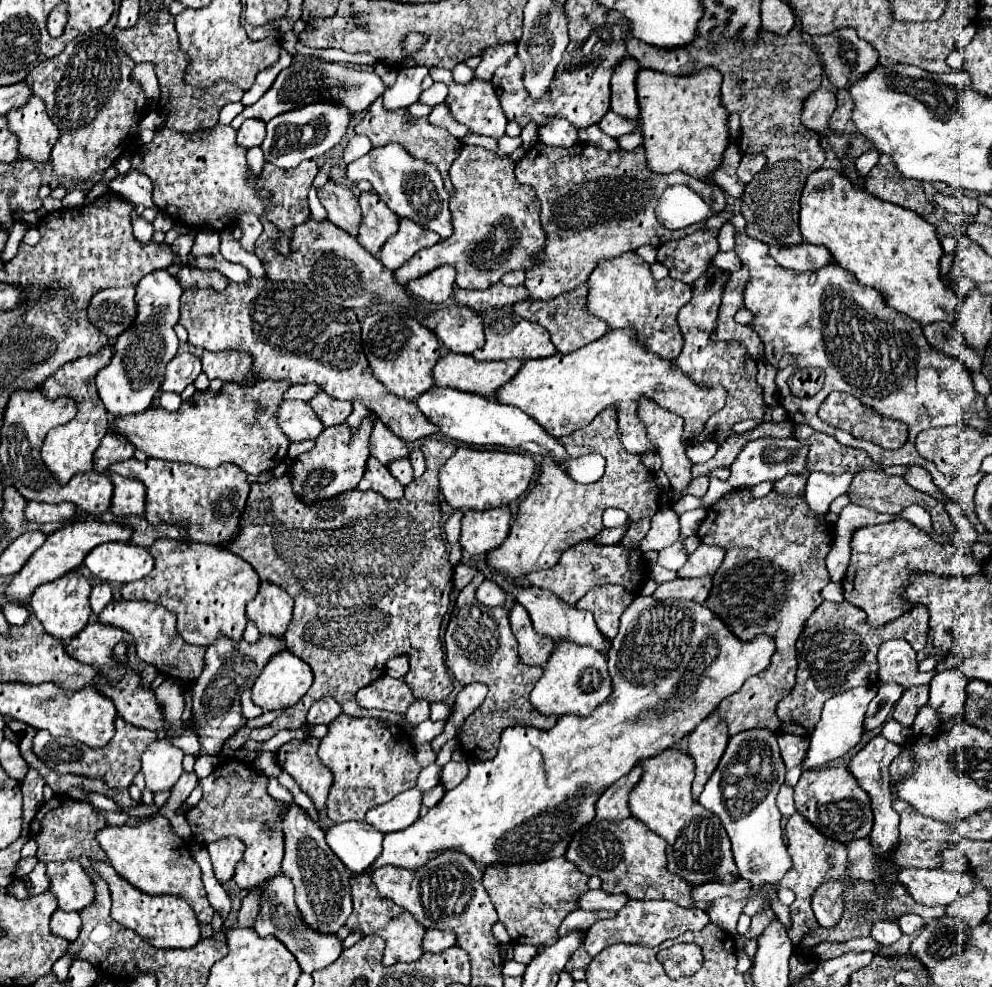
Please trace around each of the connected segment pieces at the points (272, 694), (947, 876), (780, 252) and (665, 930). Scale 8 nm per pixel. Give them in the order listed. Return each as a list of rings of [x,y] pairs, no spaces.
[[[283,650],[267,662],[263,674],[251,688],[251,700],[269,710],[283,710],[297,704],[313,682],[311,668],[291,652]]]
[[[905,868],[899,870],[897,882],[905,886],[915,902],[927,906],[949,906],[959,900],[959,896],[973,890],[973,878],[967,872],[947,872],[947,870],[923,870],[923,868]]]
[[[807,242],[803,246],[791,246],[791,248],[769,246],[769,254],[779,266],[793,270],[795,274],[815,272],[833,262],[831,254],[823,246],[813,246]]]
[[[629,900],[625,908],[617,912],[611,920],[597,920],[589,930],[585,938],[585,950],[591,956],[597,956],[603,948],[627,942],[627,944],[643,944],[643,946],[659,946],[661,942],[669,938],[677,938],[687,930],[703,930],[703,926],[709,924],[709,916],[705,910],[691,910],[683,908],[669,900]]]

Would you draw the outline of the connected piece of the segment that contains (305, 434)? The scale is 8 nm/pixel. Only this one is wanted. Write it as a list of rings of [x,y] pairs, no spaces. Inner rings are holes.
[[[285,400],[279,406],[277,422],[291,442],[311,440],[323,432],[323,424],[307,402]]]

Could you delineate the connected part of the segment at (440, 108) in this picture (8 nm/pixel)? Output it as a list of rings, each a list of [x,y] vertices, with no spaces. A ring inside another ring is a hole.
[[[445,103],[435,106],[431,114],[429,114],[429,122],[433,126],[443,126],[447,128],[455,138],[463,138],[465,134],[469,134],[469,130],[465,126],[459,126],[459,122],[455,122],[455,118],[451,116],[450,110]]]

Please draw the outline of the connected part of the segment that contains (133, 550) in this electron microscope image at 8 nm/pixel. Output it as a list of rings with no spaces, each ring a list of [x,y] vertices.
[[[107,542],[93,548],[83,564],[89,572],[105,582],[135,582],[145,578],[153,568],[153,556],[147,548],[129,542]]]

